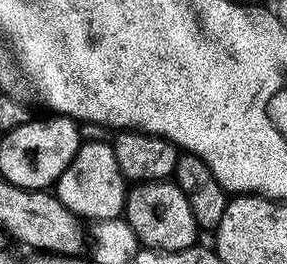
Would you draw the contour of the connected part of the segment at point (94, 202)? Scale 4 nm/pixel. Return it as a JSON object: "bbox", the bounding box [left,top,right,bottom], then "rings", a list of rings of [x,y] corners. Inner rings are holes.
{"bbox":[53,141,128,221],"rings":[[[107,141],[80,142],[73,161],[53,185],[53,194],[61,205],[83,221],[118,220],[122,216],[128,190],[128,180],[124,179],[121,169],[117,169],[117,157],[113,157],[113,149]]]}

